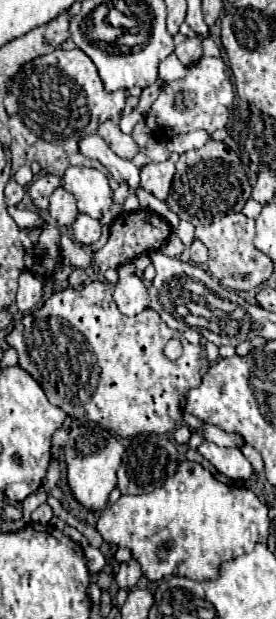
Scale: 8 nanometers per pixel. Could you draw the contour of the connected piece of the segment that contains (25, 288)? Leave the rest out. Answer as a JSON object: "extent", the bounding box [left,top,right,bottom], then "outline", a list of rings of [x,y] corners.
{"extent":[16,270,44,312],"outline":[[[28,270],[22,272],[18,278],[18,296],[16,296],[18,310],[20,312],[34,310],[42,300],[42,292],[44,292],[42,280],[36,274],[30,274]]]}

